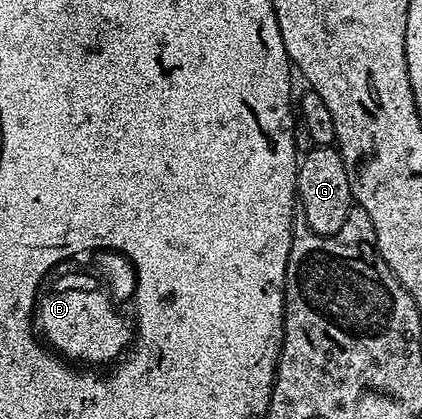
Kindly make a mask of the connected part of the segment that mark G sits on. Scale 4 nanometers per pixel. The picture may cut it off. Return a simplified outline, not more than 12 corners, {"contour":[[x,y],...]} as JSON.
{"contour":[[332,146],[303,153],[296,174],[303,223],[338,234],[354,206]]}

